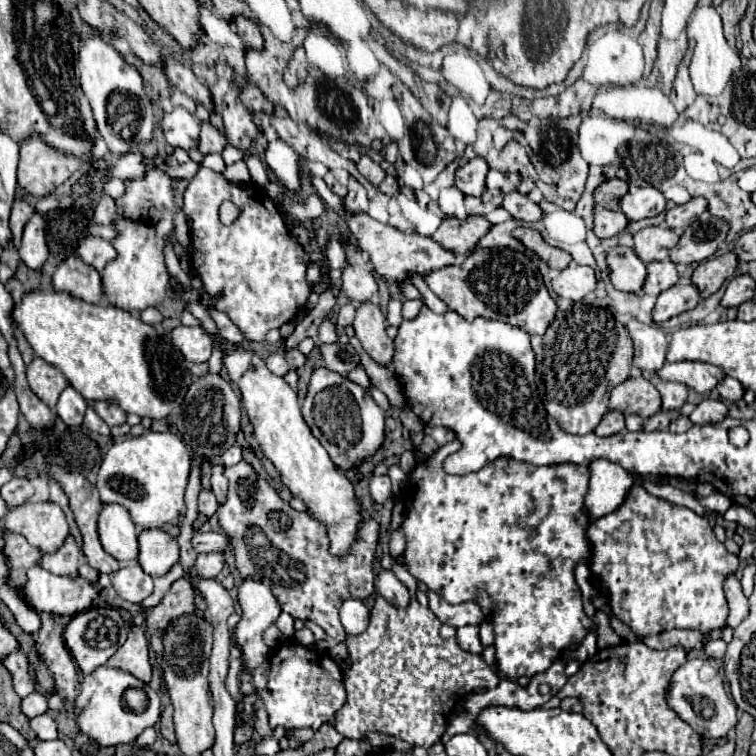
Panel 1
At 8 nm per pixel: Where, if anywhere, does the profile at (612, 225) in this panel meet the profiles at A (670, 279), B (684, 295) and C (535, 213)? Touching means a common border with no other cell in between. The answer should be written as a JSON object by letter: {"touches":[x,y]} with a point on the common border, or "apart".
{"A":"apart","B":"apart","C":"apart"}

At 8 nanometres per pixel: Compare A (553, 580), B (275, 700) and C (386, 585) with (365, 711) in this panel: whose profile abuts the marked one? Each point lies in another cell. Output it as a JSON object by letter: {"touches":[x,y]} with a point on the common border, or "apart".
{"A":{"touches":[498,671]},"B":{"touches":[346,697]},"C":{"touches":[391,602]}}

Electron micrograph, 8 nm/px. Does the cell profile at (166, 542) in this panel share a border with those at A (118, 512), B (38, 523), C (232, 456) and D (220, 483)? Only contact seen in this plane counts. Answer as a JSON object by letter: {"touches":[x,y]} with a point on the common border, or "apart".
{"A":{"touches":[138,545]},"B":"apart","C":"apart","D":"apart"}

